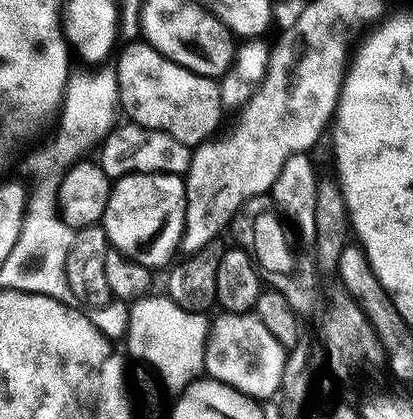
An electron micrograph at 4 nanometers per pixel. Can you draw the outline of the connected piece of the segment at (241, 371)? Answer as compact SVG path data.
M226 311L218 316L217 320L213 319L208 324L204 374L210 379L217 379L220 383L231 385L237 391L242 391L244 395L250 395L255 400L266 401L265 399L271 398L272 395L274 398L281 389L287 348L279 341L275 341L271 329L267 329L267 325L263 325L263 321L259 321L256 313L240 315Z

